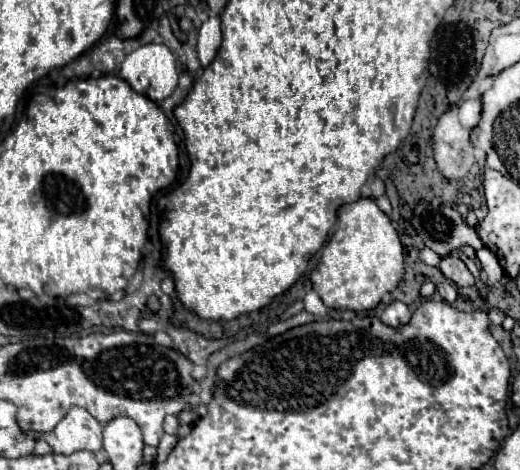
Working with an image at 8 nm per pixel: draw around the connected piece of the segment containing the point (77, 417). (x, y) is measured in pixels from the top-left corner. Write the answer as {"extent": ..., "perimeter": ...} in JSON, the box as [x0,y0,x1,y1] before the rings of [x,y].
{"extent":[37,406,103,454],"perimeter":[[[75,406],[55,426],[53,432],[37,434],[37,436],[47,440],[49,446],[53,448],[53,452],[57,452],[57,454],[73,454],[79,450],[99,452],[101,450],[101,432],[103,432],[103,426],[85,408]]]}

